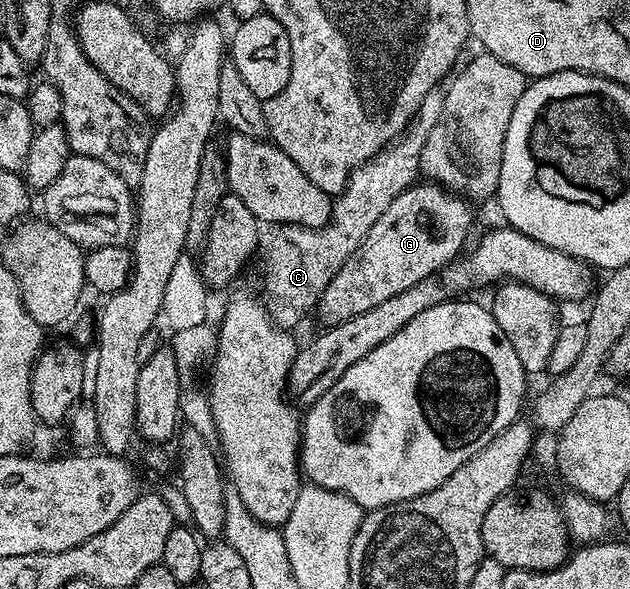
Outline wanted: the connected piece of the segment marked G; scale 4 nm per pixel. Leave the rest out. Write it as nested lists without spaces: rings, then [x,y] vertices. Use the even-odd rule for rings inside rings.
[[[420,185],[409,186],[393,200],[390,208],[378,216],[366,240],[358,244],[346,264],[338,268],[334,280],[326,284],[318,307],[318,314],[325,318],[325,323],[345,322],[362,312],[370,312],[370,308],[382,304],[382,300],[390,300],[390,296],[414,288],[418,280],[439,274],[448,263],[461,257],[472,226],[473,207],[442,186]]]

